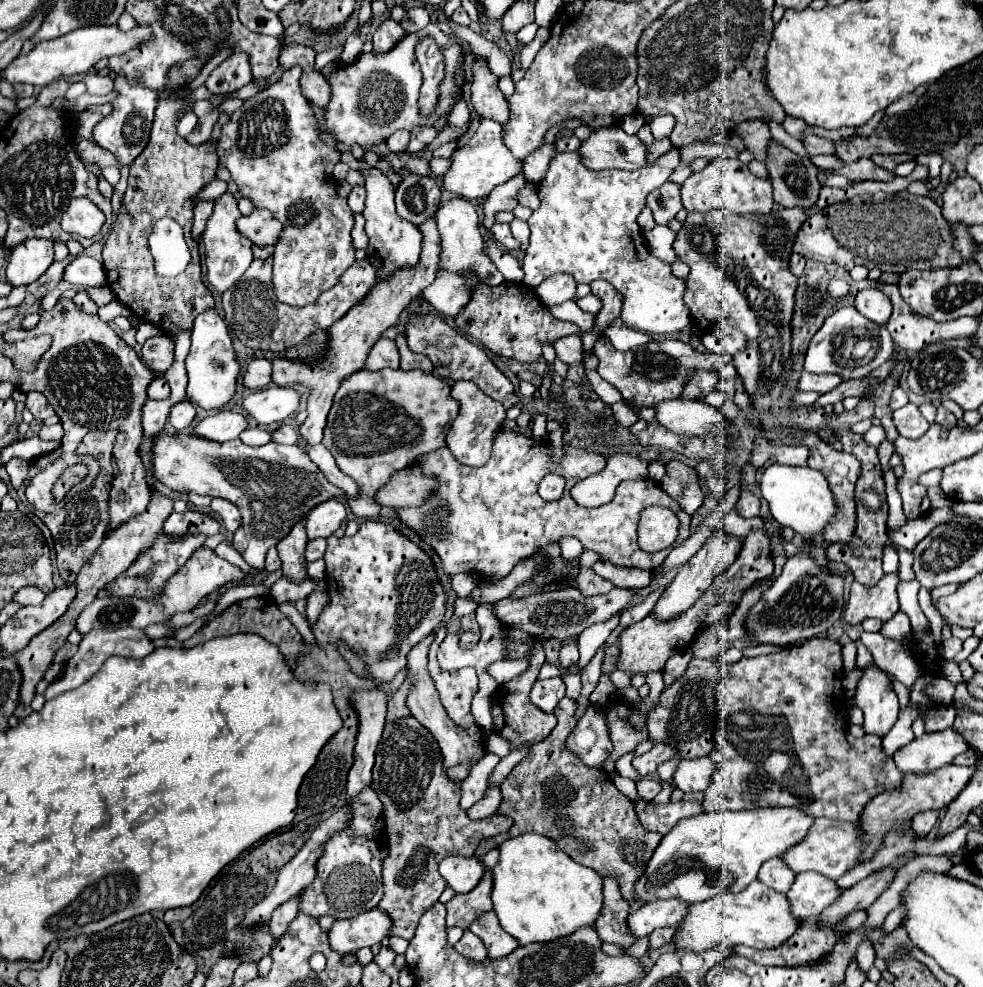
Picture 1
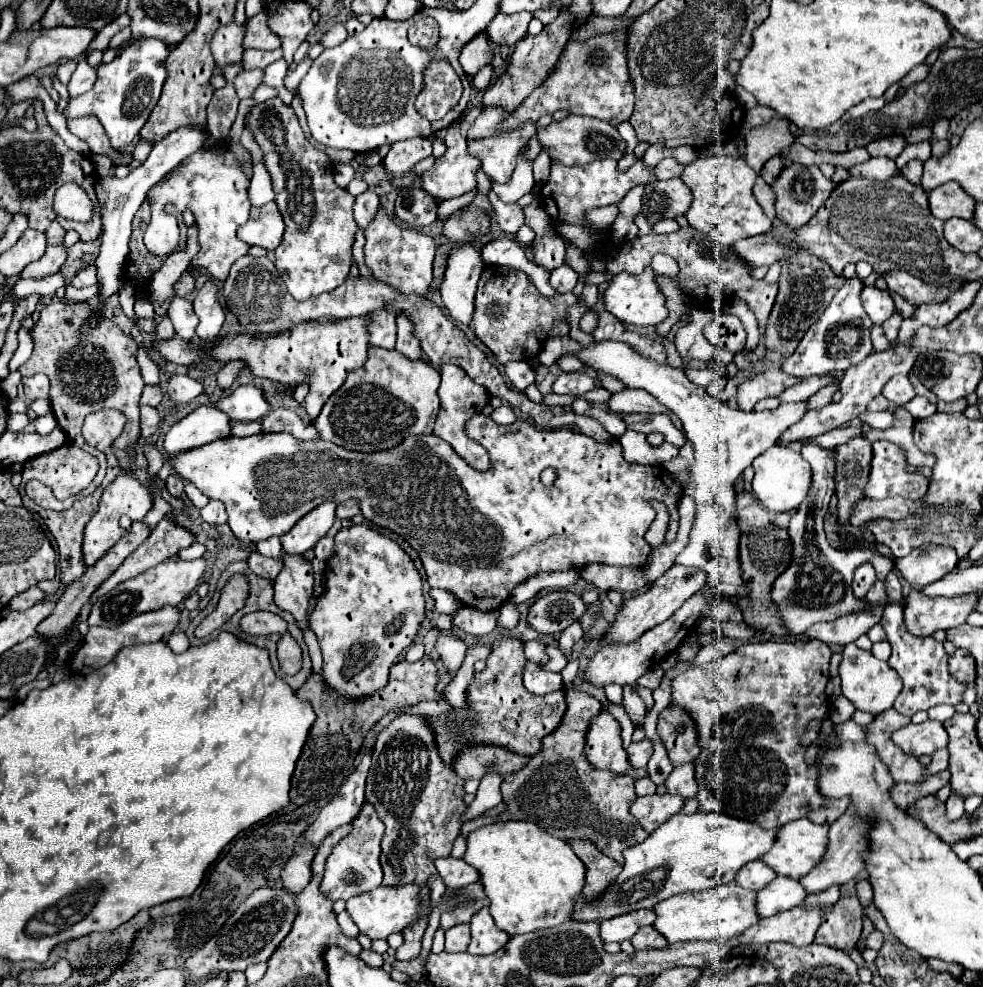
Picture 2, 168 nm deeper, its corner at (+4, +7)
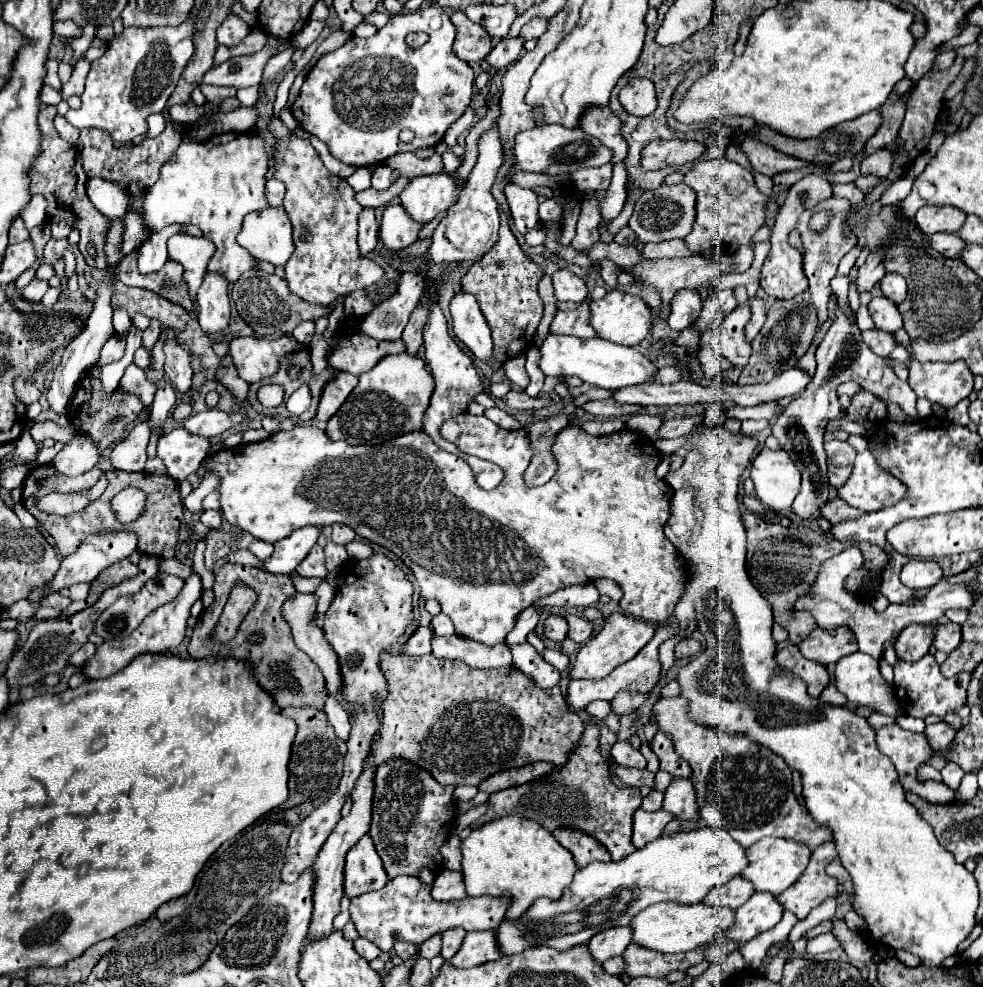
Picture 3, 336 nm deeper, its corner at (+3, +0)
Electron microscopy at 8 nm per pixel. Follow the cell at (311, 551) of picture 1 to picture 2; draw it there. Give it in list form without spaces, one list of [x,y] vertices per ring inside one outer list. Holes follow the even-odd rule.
[[[326,535],[326,537],[322,537],[316,545],[314,545],[314,555],[320,559],[320,561],[326,561],[330,555],[332,555],[332,545],[334,545],[334,537],[330,537],[330,535]]]

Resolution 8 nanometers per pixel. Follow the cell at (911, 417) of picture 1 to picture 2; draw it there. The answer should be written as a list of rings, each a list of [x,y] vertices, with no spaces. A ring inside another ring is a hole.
[[[878,411],[878,413],[862,413],[860,419],[874,429],[890,429],[894,425],[894,411]]]

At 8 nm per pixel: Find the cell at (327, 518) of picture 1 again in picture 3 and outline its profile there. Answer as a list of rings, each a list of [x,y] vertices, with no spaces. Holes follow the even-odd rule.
[[[309,526],[299,528],[285,540],[279,540],[277,544],[273,544],[273,556],[269,556],[269,560],[263,560],[263,570],[271,574],[295,572],[295,566],[299,566],[309,550],[317,544],[319,534],[319,526]]]

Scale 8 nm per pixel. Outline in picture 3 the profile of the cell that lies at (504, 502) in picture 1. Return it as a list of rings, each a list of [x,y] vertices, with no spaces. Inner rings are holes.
[[[461,414],[461,416],[455,416],[453,420],[441,424],[440,433],[445,440],[459,446],[459,450],[462,452],[485,458],[485,460],[495,462],[495,464],[501,464],[501,468],[505,468],[505,480],[491,492],[481,490],[477,486],[477,482],[473,480],[473,472],[469,470],[469,464],[465,464],[465,460],[437,448],[433,444],[433,440],[429,440],[429,436],[425,436],[425,432],[421,432],[421,430],[407,432],[403,436],[397,436],[397,438],[383,442],[383,444],[377,444],[377,446],[351,446],[345,440],[337,440],[337,442],[329,440],[329,436],[325,436],[323,430],[309,426],[309,424],[295,426],[289,432],[273,434],[263,442],[241,444],[241,446],[217,452],[203,462],[203,468],[213,470],[221,478],[221,488],[219,488],[221,512],[227,518],[227,522],[239,526],[241,530],[251,532],[255,538],[261,538],[261,540],[273,544],[275,540],[283,540],[293,530],[303,528],[303,526],[331,526],[335,522],[341,522],[341,524],[347,524],[349,528],[353,528],[357,532],[357,536],[363,536],[365,540],[371,540],[371,542],[391,550],[415,574],[415,580],[421,588],[421,596],[423,598],[435,598],[441,604],[441,612],[445,612],[453,620],[455,634],[461,638],[469,638],[469,640],[475,640],[475,642],[481,642],[487,646],[503,644],[505,636],[513,630],[517,616],[525,608],[529,608],[535,600],[549,596],[549,594],[557,592],[559,588],[573,586],[573,584],[587,584],[587,582],[593,582],[599,578],[609,578],[621,586],[621,590],[623,590],[623,612],[625,614],[647,620],[647,622],[667,622],[667,618],[673,614],[677,602],[681,600],[681,596],[685,592],[687,570],[685,570],[683,556],[675,550],[675,546],[663,534],[663,526],[671,516],[669,502],[671,502],[673,490],[669,484],[665,484],[663,480],[659,480],[655,476],[655,468],[661,462],[661,458],[659,458],[659,450],[653,446],[653,442],[647,436],[643,436],[641,432],[635,432],[635,430],[621,430],[621,432],[613,432],[607,436],[591,436],[585,430],[581,430],[579,426],[567,426],[557,436],[557,442],[553,446],[553,454],[559,462],[557,474],[547,484],[543,484],[539,488],[529,488],[523,482],[523,472],[529,466],[529,438],[527,438],[527,432],[523,428],[503,430],[497,424],[493,424],[491,420],[487,420],[485,416]]]

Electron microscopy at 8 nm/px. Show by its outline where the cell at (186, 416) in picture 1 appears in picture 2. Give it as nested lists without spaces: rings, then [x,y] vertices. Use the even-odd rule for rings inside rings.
[[[172,375],[168,381],[168,397],[174,405],[192,403],[202,393],[202,385],[186,375]]]

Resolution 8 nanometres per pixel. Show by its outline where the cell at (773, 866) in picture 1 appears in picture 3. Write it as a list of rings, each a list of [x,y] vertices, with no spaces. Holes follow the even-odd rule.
[[[735,876],[735,878],[729,880],[727,884],[713,888],[713,890],[705,896],[703,904],[709,904],[709,906],[725,906],[725,908],[733,908],[733,910],[735,910],[735,908],[739,908],[741,904],[745,904],[745,902],[751,898],[753,892],[755,892],[755,890],[753,890],[753,884],[749,884],[749,882],[743,880],[741,876]]]

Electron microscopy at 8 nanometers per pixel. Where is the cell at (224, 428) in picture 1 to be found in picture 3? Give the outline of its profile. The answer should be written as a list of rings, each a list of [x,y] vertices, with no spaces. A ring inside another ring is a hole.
[[[175,428],[159,438],[159,458],[167,466],[167,474],[183,482],[189,474],[197,472],[207,458],[211,440],[195,436],[185,428]]]

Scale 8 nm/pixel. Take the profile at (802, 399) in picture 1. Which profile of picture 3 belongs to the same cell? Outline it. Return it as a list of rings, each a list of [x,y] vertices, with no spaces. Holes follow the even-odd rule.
[[[744,420],[741,423],[741,431],[746,435],[755,435],[768,426],[767,420]]]

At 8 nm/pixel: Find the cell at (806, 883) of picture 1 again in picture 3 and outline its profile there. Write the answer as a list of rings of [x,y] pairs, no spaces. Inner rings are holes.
[[[755,892],[743,906],[735,910],[735,922],[725,938],[749,942],[757,934],[773,928],[783,916],[781,904],[769,892]]]

